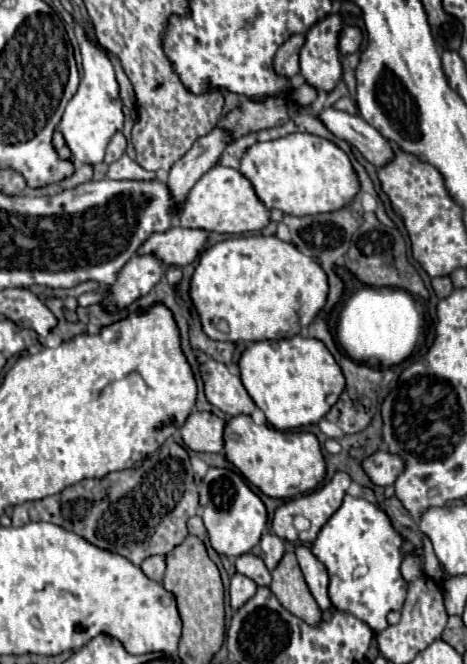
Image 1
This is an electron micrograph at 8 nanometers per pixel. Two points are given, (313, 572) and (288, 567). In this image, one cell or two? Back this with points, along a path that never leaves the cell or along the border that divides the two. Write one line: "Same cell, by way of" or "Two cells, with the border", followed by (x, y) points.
Two cells, with the border (293, 548), (304, 579), (308, 584), (308, 589), (322, 612)

